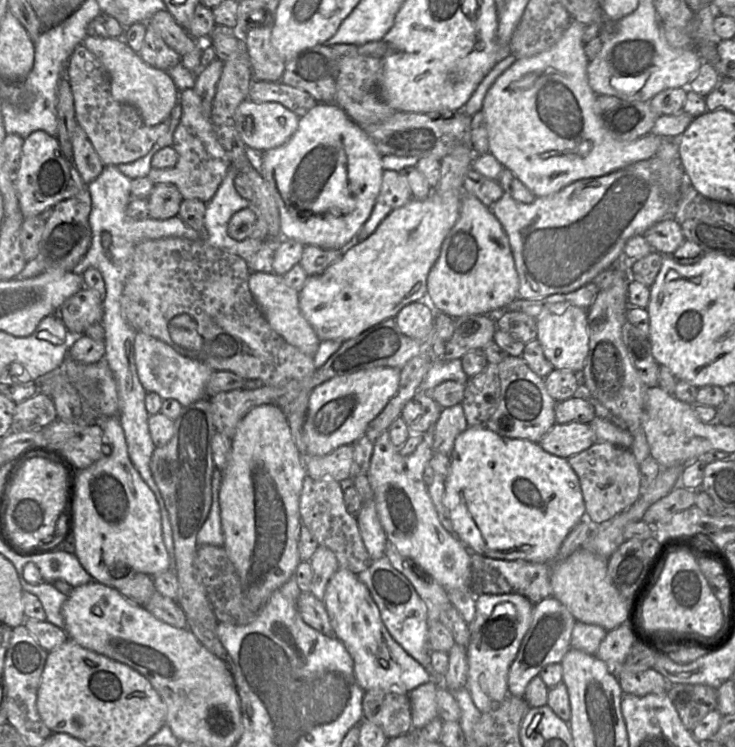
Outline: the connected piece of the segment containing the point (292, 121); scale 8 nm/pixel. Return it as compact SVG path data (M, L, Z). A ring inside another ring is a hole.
M244 100L236 111L236 126L247 147L264 152L285 144L296 132L299 118L277 102Z

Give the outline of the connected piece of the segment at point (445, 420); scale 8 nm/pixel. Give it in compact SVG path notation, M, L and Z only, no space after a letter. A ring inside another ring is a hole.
M462 403L443 408L432 431L434 451L449 456L456 437L468 427Z

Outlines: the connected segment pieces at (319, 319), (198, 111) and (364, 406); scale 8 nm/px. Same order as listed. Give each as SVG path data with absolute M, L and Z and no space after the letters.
M433 191L424 200L412 198L392 211L367 239L354 241L343 251L340 259L322 273L309 276L299 291L299 307L320 341L344 342L357 337L368 328L388 318L395 318L404 306L426 294L428 274L440 256L446 236L459 218L461 194L437 194Z
M191 88L182 91L179 102L182 105L182 115L172 145L177 152L178 161L170 168L152 168L148 177L155 185L174 184L184 200L198 199L208 203L214 197L232 163L214 133L210 117L205 116L195 90Z
M376 367L336 376L312 390L303 424L306 456L324 456L342 445L353 445L368 424L396 394L399 368Z

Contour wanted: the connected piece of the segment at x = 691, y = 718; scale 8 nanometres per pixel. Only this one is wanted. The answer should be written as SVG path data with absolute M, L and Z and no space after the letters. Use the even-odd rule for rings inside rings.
M673 684L667 695L683 725L692 731L704 716L716 709L717 688L702 684Z

